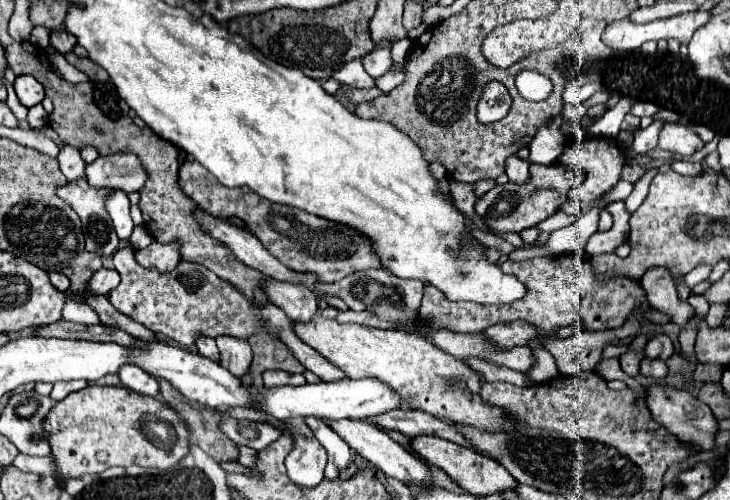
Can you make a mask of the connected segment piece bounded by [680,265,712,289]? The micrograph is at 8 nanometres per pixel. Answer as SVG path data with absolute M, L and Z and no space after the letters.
M710 265L708 267L696 267L696 269L692 269L690 273L686 273L686 275L682 275L680 277L680 283L684 283L684 285L688 285L690 289L694 287L694 285L698 285L700 281L706 281L708 279L708 275L710 275Z

